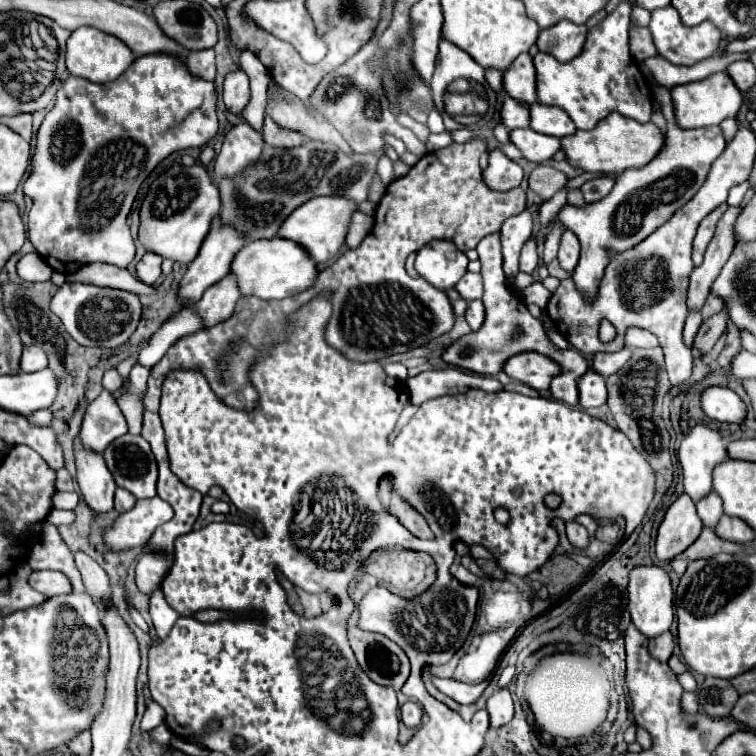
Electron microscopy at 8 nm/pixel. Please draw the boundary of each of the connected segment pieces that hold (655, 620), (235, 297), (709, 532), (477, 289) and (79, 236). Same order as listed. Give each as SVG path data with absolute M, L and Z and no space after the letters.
M659 565L633 567L629 573L629 613L633 625L647 637L657 637L669 631L673 623L673 587L667 571Z
M229 273L215 285L211 285L197 305L191 305L199 317L205 321L205 327L213 327L219 321L225 321L233 315L235 303L241 299L241 291L237 287L237 277Z
M703 529L701 537L685 551L681 553L679 557L681 559L689 559L689 561L695 561L695 559L701 559L701 557L713 557L713 553L739 553L743 551L745 545L739 545L739 543L733 543L733 541L725 541L721 537L715 535L713 529Z
M465 273L461 277L461 281L455 285L455 289L459 291L459 295L465 301L473 301L473 299L481 299L483 297L483 283L481 283L481 275L479 273Z
M143 55L139 59L133 61L133 65L113 83L105 83L105 85L95 85L87 79L81 77L69 77L57 91L57 101L53 105L53 109L47 113L45 121L39 127L37 133L37 145L35 145L35 153L33 153L33 163L31 163L31 173L27 177L27 181L23 183L23 193L25 197L29 197L33 201L31 211L29 211L29 241L33 243L35 251L55 269L59 271L59 263L65 265L65 273L71 273L77 267L83 267L87 263L93 261L101 261L101 263L111 263L117 267L127 267L133 257L135 257L135 243L127 225L127 215L133 207L133 201L137 197L137 191L141 187L141 183L149 177L149 173L165 159L169 157L173 151L181 151L181 149L189 149L189 147L203 147L207 145L219 129L217 123L217 115L215 115L215 103L217 103L217 95L215 95L215 85L209 81L197 81L195 77L189 77L189 69L183 61L179 61L173 55Z

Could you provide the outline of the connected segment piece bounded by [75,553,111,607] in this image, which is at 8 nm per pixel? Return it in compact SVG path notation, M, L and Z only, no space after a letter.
M75 553L75 563L77 563L77 569L83 575L85 589L93 597L93 601L97 605L109 607L111 605L111 585L109 585L107 573L99 567L99 563L95 563L85 553Z

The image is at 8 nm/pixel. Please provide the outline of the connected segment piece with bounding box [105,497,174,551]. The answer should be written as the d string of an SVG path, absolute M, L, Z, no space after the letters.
M161 497L139 499L137 505L119 515L111 529L105 529L105 543L111 551L125 551L133 545L145 544L155 529L173 518L174 511Z

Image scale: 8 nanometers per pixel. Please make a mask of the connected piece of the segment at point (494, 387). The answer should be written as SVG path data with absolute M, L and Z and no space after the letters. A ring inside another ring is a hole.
M453 367L429 369L429 371L423 371L415 377L407 377L405 385L413 405L421 405L437 395L465 393L469 389L480 389L488 393L504 389L496 378L461 373L459 369L453 369ZM419 385L423 385L423 389L419 389Z

